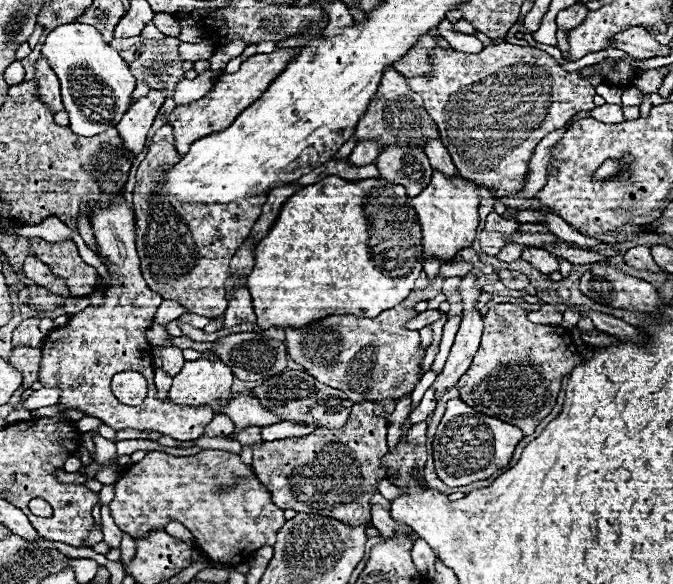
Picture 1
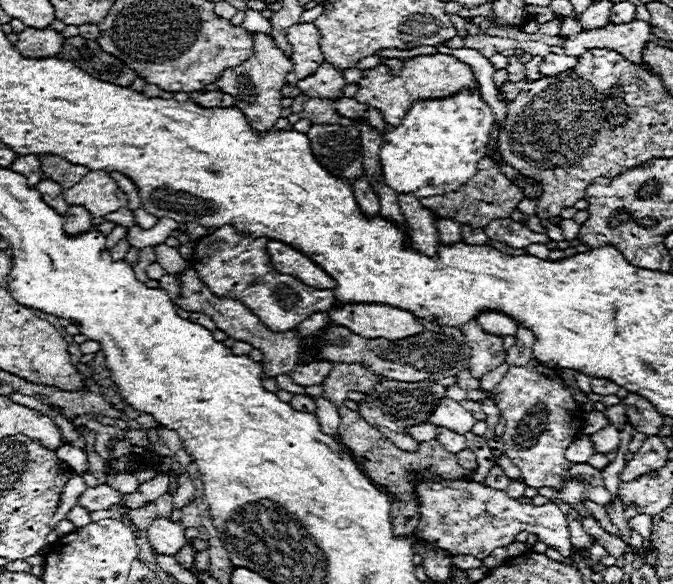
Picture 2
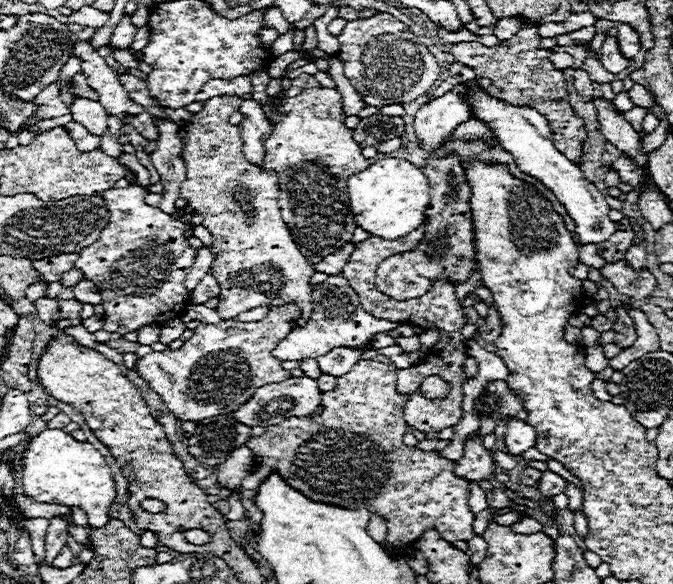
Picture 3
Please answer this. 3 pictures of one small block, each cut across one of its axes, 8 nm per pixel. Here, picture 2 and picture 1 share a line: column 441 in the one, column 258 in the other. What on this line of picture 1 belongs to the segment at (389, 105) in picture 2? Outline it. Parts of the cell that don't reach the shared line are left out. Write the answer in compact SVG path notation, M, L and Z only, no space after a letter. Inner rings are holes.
M278 48L272 54L254 54L252 58L242 62L238 72L222 74L218 78L218 82L214 84L214 88L204 98L192 102L192 104L174 108L168 122L174 128L176 150L180 154L184 154L190 148L190 144L196 142L196 138L202 138L212 132L220 132L220 130L228 128L236 120L236 114L240 114L240 110L248 108L252 102L256 102L256 98L260 98L260 94L264 94L264 90L272 84L272 78L276 78L276 74L280 74L280 70L284 70L284 66L288 62L292 62L292 58L298 52L300 52L300 48Z

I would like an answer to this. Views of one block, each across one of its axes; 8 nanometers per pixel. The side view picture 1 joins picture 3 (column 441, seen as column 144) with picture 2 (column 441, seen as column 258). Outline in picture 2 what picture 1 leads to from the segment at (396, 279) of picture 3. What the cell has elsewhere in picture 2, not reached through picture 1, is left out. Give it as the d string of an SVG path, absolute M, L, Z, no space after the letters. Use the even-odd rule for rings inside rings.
M486 156L484 162L480 162L478 172L464 186L460 186L460 190L436 198L422 198L420 202L424 208L430 208L438 216L448 216L460 224L470 224L474 228L484 228L488 222L496 218L508 218L516 210L520 200L524 200L524 190L514 186L510 178L502 174L498 166Z

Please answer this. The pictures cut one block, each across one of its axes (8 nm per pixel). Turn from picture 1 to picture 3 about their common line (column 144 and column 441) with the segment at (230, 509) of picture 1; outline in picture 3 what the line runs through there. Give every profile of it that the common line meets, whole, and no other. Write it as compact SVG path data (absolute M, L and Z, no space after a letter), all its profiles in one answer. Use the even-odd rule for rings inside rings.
M360 360L348 374L338 378L336 400L328 402L318 418L300 416L288 418L278 426L266 428L266 432L258 438L248 438L248 448L254 452L254 470L242 480L242 506L246 508L246 516L250 520L250 530L246 536L248 544L254 544L254 532L262 520L262 512L254 504L256 486L272 472L280 472L280 476L296 486L302 494L316 498L318 502L332 502L344 508L368 508L388 524L388 544L390 552L394 552L400 544L410 546L422 532L434 528L448 542L470 540L474 538L474 512L468 506L470 488L466 478L458 478L454 474L454 462L442 458L438 452L424 452L412 446L402 444L402 436L406 434L406 422L402 416L402 408L406 396L396 392L396 368L392 364L382 364L376 360Z

